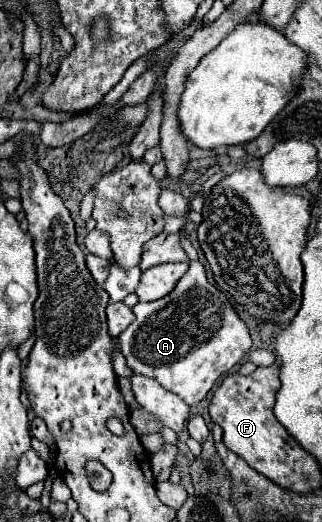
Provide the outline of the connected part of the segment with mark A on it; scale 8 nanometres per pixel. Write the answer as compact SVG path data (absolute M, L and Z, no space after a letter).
M198 260L190 262L188 272L170 296L156 302L138 302L132 310L136 320L118 338L128 366L134 374L156 378L190 406L204 400L216 380L230 372L252 344L248 326L238 318L226 294L208 282L204 266Z

